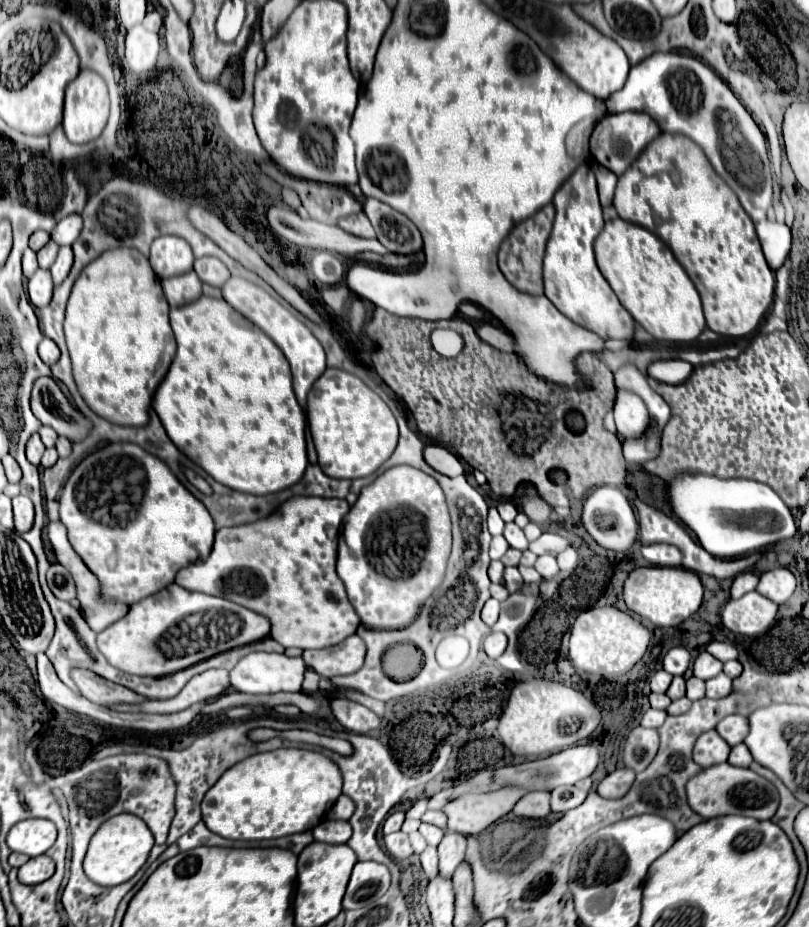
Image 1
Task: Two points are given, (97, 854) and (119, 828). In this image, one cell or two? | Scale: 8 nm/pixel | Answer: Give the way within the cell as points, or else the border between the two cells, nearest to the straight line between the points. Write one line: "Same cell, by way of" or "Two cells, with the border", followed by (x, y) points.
Same cell, by way of (120, 846)

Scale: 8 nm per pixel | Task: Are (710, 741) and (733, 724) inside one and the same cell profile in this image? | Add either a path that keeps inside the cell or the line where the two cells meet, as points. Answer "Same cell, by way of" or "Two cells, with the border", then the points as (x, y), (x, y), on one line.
Two cells, with the border (715, 730), (718, 732), (718, 735), (720, 735), (720, 737), (722, 737), (722, 739), (724, 739), (726, 743), (728, 743), (728, 745), (731, 748)

